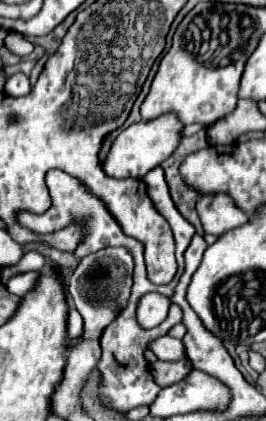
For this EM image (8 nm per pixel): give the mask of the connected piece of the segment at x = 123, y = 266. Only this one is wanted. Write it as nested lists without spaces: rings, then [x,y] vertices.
[[[105,247],[97,253],[83,257],[73,275],[69,275],[69,295],[75,309],[85,321],[83,339],[99,337],[103,327],[107,327],[127,305],[133,285],[133,259],[125,247]]]

